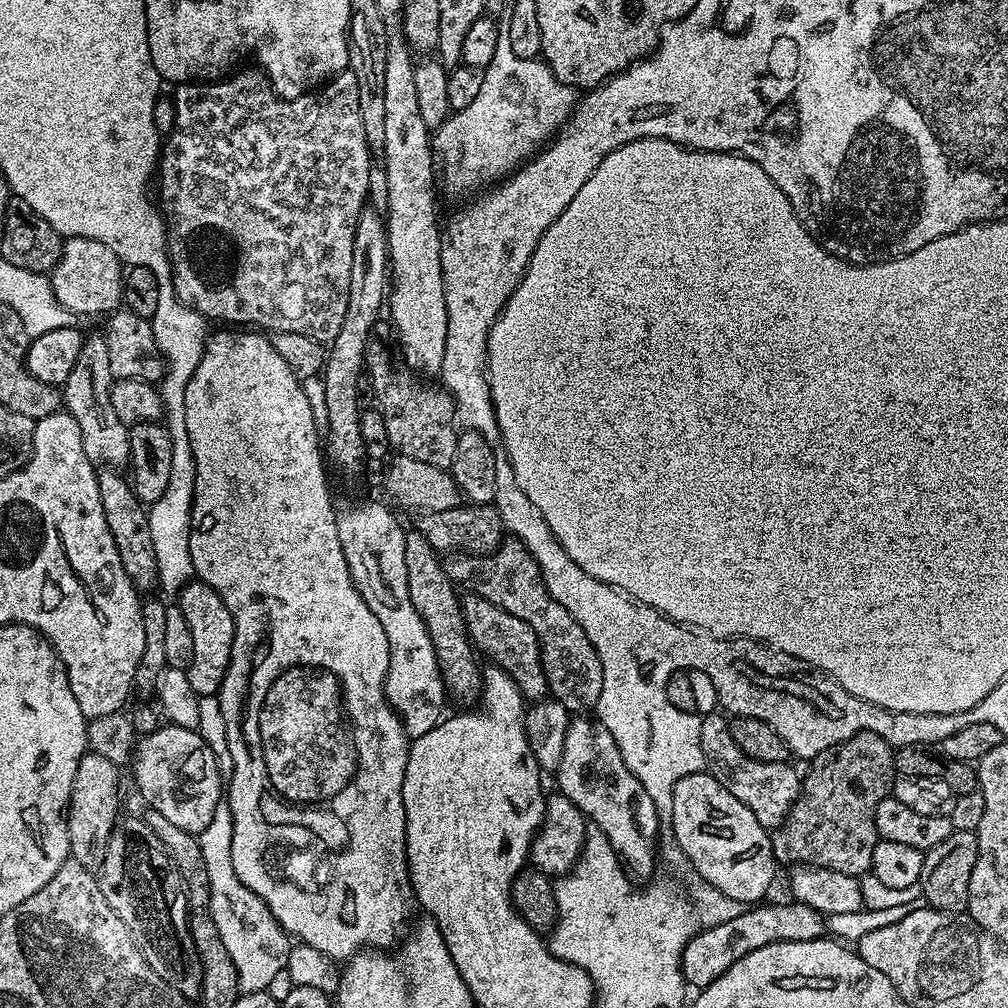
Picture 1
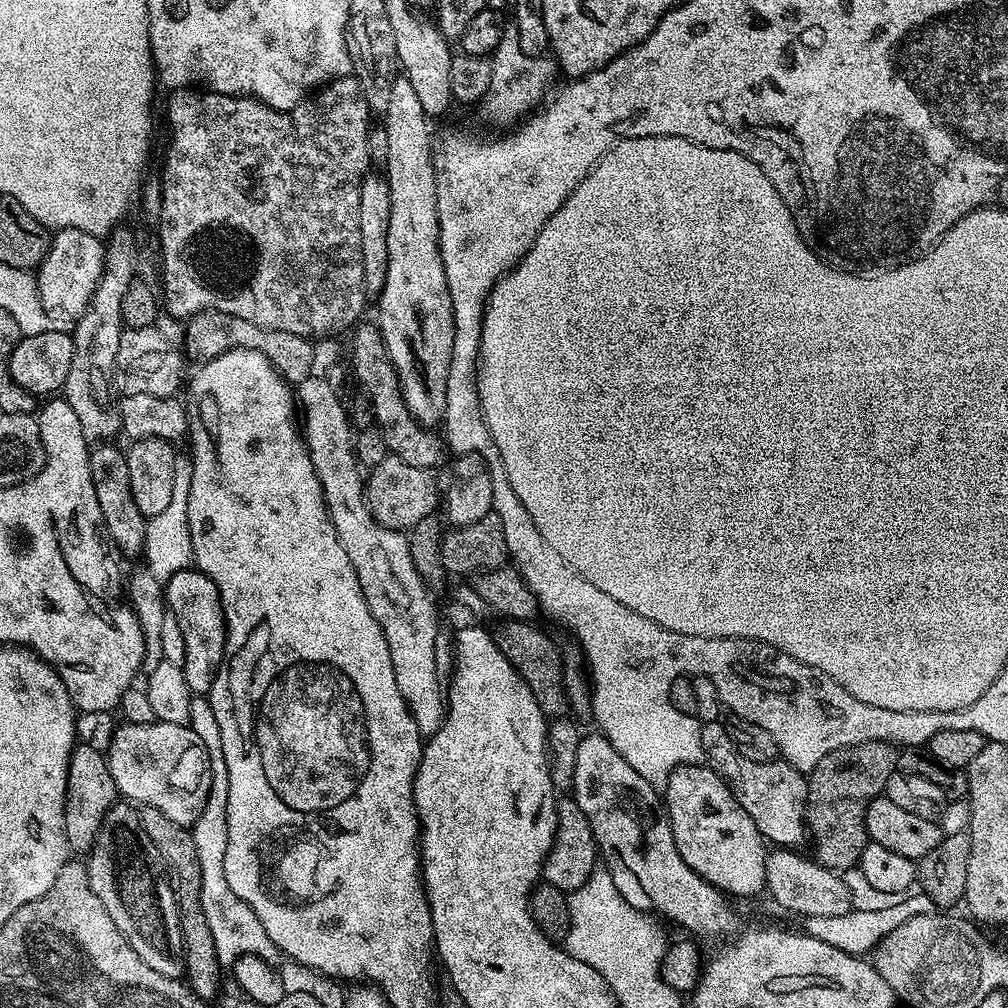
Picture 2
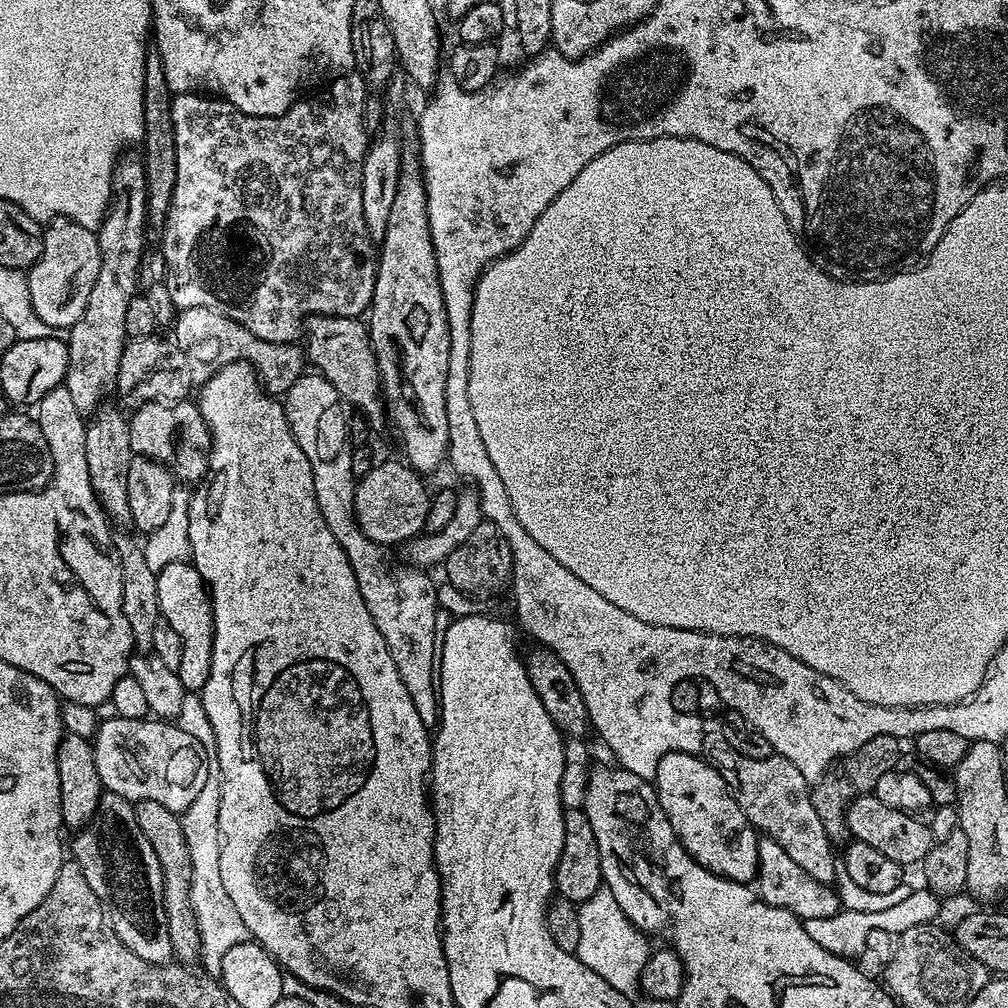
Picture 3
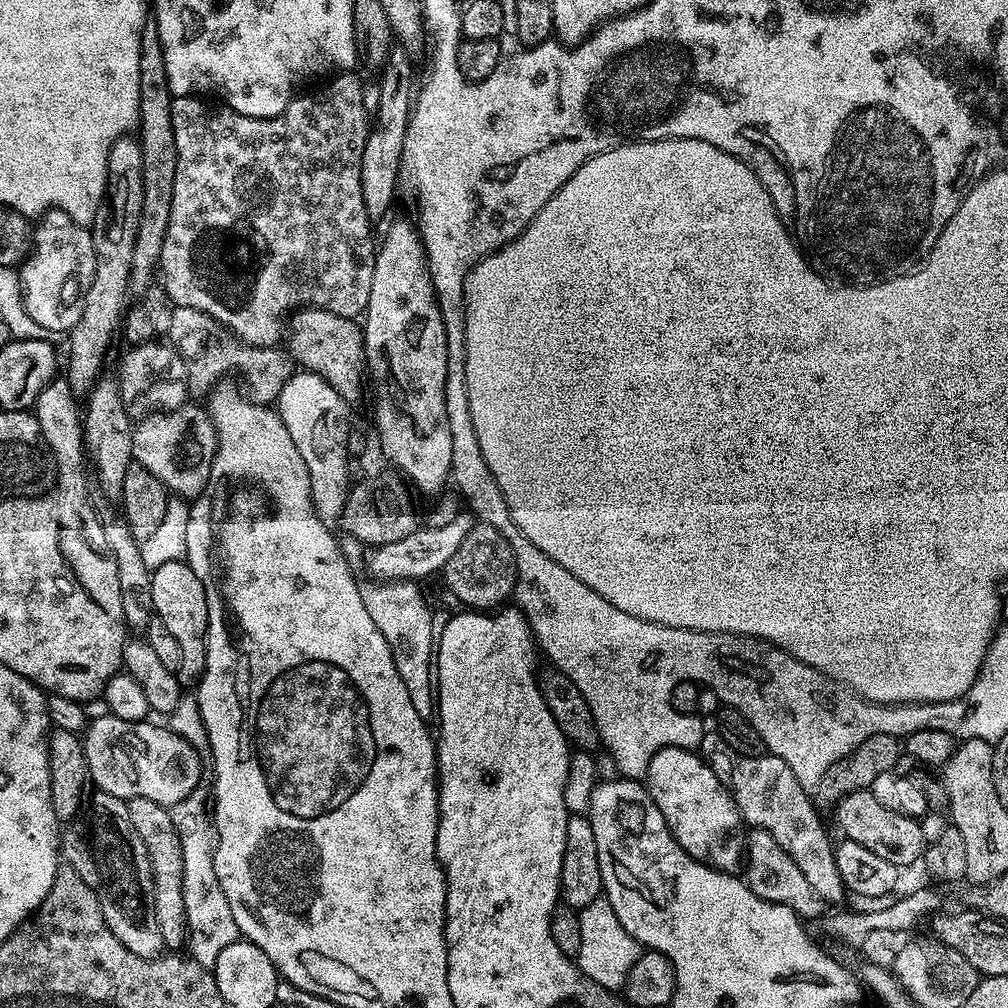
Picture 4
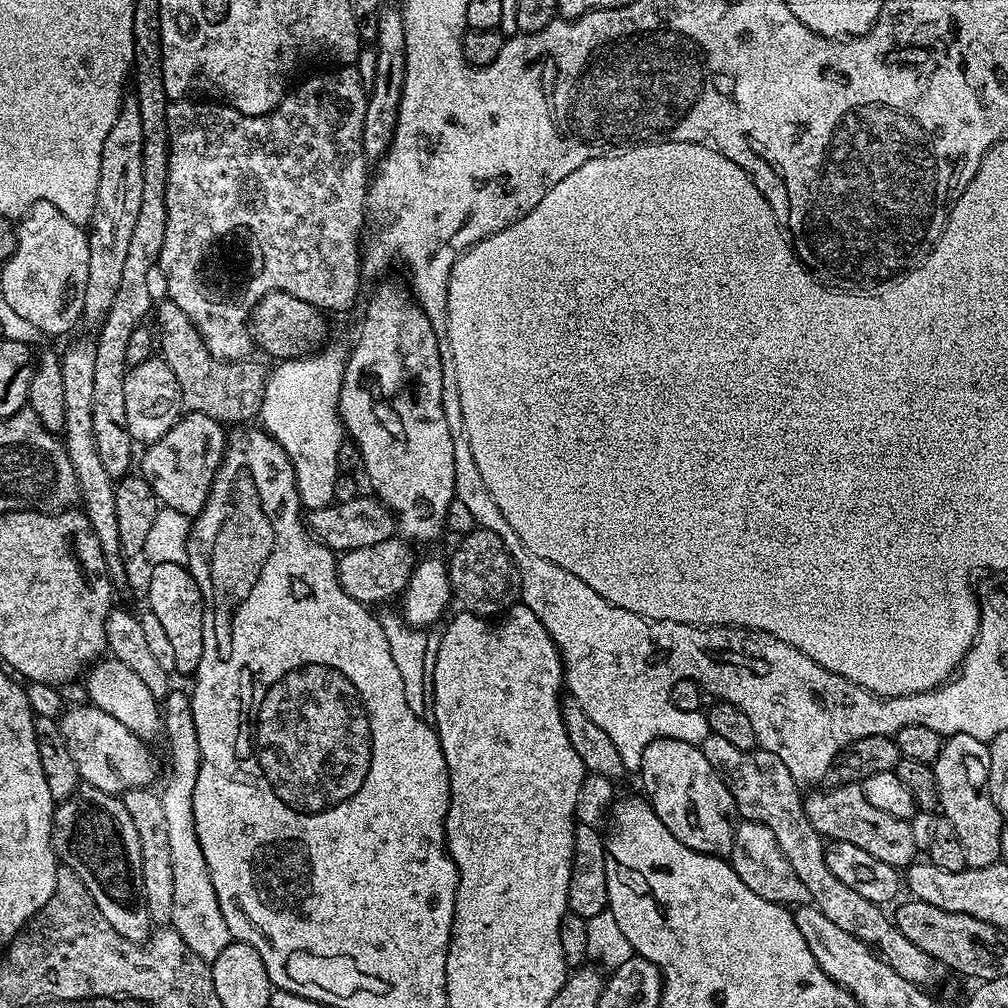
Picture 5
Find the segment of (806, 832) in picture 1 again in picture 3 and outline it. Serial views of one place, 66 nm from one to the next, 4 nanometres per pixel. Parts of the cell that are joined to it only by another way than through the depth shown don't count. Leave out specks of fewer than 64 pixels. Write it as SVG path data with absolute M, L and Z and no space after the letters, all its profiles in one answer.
M889 736L870 738L866 746L828 765L820 781L811 785L814 810L818 810L818 818L833 842L840 842L840 839L848 836L848 823L844 815L848 813L852 801L859 796L869 795L875 789L878 778L882 778L882 774L893 771L899 765L896 763L900 760L900 748L902 748L901 741Z

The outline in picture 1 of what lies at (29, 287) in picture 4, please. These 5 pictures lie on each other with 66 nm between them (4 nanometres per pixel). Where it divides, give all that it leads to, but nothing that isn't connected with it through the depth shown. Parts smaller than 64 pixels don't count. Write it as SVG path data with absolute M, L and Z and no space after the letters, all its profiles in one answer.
M73 236L65 239L60 260L52 269L50 279L58 302L62 302L67 312L80 317L92 316L95 312L108 314L119 309L124 295L124 274L125 269L110 246Z

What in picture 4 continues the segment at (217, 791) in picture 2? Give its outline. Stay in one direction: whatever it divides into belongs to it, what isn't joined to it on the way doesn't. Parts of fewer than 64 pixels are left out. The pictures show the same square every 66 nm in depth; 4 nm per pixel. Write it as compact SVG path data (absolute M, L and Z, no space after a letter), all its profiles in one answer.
M197 790L191 792L188 797L182 802L171 805L170 811L172 814L172 821L174 826L178 830L178 838L182 842L182 902L186 906L186 922L188 926L188 952L192 959L196 960L200 965L207 969L213 969L217 962L218 954L225 949L226 946L233 943L238 938L239 932L237 930L237 924L234 922L234 914L230 914L230 902L226 898L226 894L222 894L222 886L218 882L218 874L214 874L214 858L212 857L212 849L214 847L214 820L210 815L210 804L206 799L204 801L203 791Z

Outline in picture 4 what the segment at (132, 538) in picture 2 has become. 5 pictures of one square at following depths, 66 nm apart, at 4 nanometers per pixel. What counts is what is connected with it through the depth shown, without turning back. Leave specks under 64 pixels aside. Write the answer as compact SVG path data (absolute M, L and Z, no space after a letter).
M102 374L95 384L87 389L88 405L82 408L84 445L87 457L96 466L96 476L108 498L119 497L122 482L126 482L126 470L134 463L132 459L132 429L134 421L122 402L119 375Z

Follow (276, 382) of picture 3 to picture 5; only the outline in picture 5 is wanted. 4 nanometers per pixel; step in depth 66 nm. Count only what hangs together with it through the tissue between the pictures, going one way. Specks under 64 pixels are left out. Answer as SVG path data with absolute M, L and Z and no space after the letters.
M167 298L161 300L161 304L159 301L154 308L158 352L178 378L181 405L188 412L206 414L225 426L240 426L255 421L260 415L262 398L268 385L269 373L266 368L264 372L256 358L213 360L193 320L174 301Z

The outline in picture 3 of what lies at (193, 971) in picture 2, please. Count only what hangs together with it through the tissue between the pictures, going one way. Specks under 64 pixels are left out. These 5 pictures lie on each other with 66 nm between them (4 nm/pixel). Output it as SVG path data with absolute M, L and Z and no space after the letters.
M137 800L136 821L138 830L146 834L146 842L154 846L158 856L158 866L162 868L164 893L162 902L166 910L166 930L170 930L170 946L175 963L185 966L196 966L201 963L200 930L194 918L194 908L190 906L190 848L186 846L186 834L182 834L180 816L166 810L162 802Z

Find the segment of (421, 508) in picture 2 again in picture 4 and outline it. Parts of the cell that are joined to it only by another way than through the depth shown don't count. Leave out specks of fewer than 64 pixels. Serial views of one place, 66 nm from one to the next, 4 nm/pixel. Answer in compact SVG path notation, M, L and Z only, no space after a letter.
M373 475L360 484L353 484L348 489L348 497L338 521L356 540L367 546L398 542L398 538L406 538L418 526L416 512L412 509L412 500L408 497L409 489L397 476Z

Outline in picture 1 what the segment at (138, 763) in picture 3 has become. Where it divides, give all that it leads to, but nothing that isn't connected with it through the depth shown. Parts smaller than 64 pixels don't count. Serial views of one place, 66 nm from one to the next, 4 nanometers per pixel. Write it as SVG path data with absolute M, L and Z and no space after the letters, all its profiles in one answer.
M161 726L154 732L147 733L140 745L137 743L134 748L134 759L132 764L132 776L136 779L136 788L140 791L142 799L148 803L151 811L162 814L174 826L193 834L199 834L210 826L214 818L214 810L221 807L222 797L226 792L225 777L220 777L220 764L218 754L212 748L211 743L200 737L199 731L190 728L177 728L175 726Z

